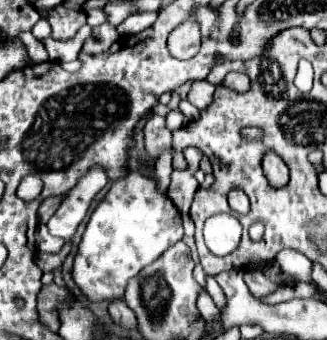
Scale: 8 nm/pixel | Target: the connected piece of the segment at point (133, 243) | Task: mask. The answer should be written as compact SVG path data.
M132 170L126 178L112 184L92 212L74 260L74 280L92 302L122 298L126 282L182 236L182 220L172 200L158 192L152 176Z

